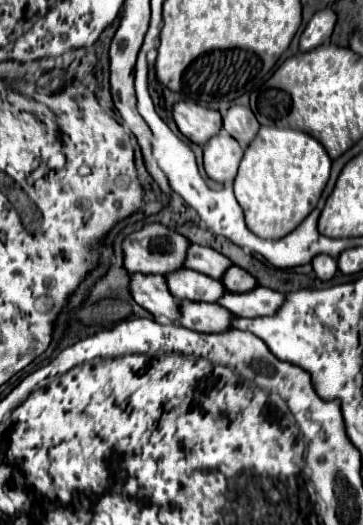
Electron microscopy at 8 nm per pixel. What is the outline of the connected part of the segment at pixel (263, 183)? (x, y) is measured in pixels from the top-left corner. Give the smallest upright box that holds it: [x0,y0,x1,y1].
[234,126,330,240]

